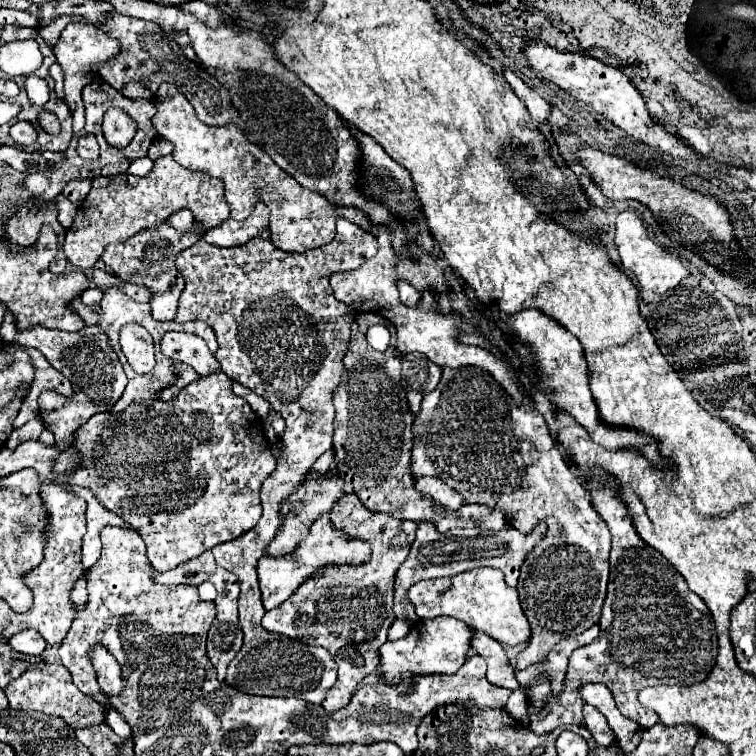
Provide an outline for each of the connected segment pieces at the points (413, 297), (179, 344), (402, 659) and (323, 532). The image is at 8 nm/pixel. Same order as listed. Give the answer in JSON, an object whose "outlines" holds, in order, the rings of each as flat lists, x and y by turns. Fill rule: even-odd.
{"outlines":[[[398,280,398,290,400,290,400,302,406,304,406,306,416,306,418,300,420,300,420,294,414,286,410,286,408,282,404,280]],[[166,332,162,336,162,354,176,362,192,366,202,376,220,370,206,342,190,332]],[[438,616,438,618,418,620,404,638,382,644,380,650,382,660,376,672,386,682,398,682,398,678,406,674,454,674,466,660,470,638,472,638,470,628,454,618]],[[328,514,318,518,312,526,308,536,304,538,302,544,298,544,298,552,286,556,286,558,272,558,272,556,262,556,258,560,258,580,260,580,260,590,262,590,262,604,266,610,272,610,274,606,280,606,294,590,300,586,308,574,314,574,322,566,332,566,332,564,362,564,370,558,370,546,364,542,356,542,346,538,340,530,334,530,330,526]]]}

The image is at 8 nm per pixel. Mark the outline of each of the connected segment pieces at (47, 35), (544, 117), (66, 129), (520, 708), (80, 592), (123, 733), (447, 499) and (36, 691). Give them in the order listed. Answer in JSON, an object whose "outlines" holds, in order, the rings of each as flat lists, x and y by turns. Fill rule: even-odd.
{"outlines":[[[60,16,60,18,54,18,48,26,42,26,38,28,38,34,42,34,42,38,46,40,46,44,54,46,60,38,60,32,70,24,70,22,86,22,86,18,82,16]],[[504,70,504,78,508,80,508,84,512,86,512,90,516,92,516,96,524,102,524,106,528,108,530,116,534,122,538,122,538,126,544,126,552,114,552,106,540,98,532,88,528,88,512,70]],[[60,100,60,106,52,106,52,110,60,108,62,110,62,130,60,134,48,134,44,132,42,128,38,130,40,138,38,142,30,148,30,150,66,150,66,146,70,144,70,138,72,138,72,114,70,114,70,108,66,106,64,100]],[[514,690,508,704,506,704,506,712,516,720,520,722,522,726,528,726,530,722,530,716,528,716,528,702,526,702,526,694,522,694,520,690]],[[80,578,74,588,70,590,70,600,74,604,74,614,80,614,86,608,88,602,88,590,86,590,86,578]],[[110,708,110,710,106,712,106,724,108,724,120,738,130,738,130,736,132,736,132,728,128,726,126,718,124,718,118,710,114,710,114,708]],[[418,478,416,480,416,490,420,494,432,498,434,506,438,506,440,510,446,510,446,512,458,508,458,504,464,504,464,500,450,486,446,486,438,478]],[[42,664,38,670,28,670,20,678,12,680,6,686,6,698,10,702,10,708,14,710,36,710,50,716,62,718,74,732,84,728,94,728,104,722,104,708,98,706,94,698,88,694,82,694,70,678,70,672,62,664]]]}

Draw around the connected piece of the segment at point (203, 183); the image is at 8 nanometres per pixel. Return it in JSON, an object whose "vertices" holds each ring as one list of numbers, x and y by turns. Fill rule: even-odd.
{"vertices":[[170,154,158,158,152,172,144,178,130,174,94,178,92,190,74,218,72,232,66,232,62,248,76,268,92,268,108,244,124,242,146,226,166,222,168,216,180,208,190,208,194,218,206,228,214,228,230,216,230,208,224,200,224,184,208,174,182,168]]}

